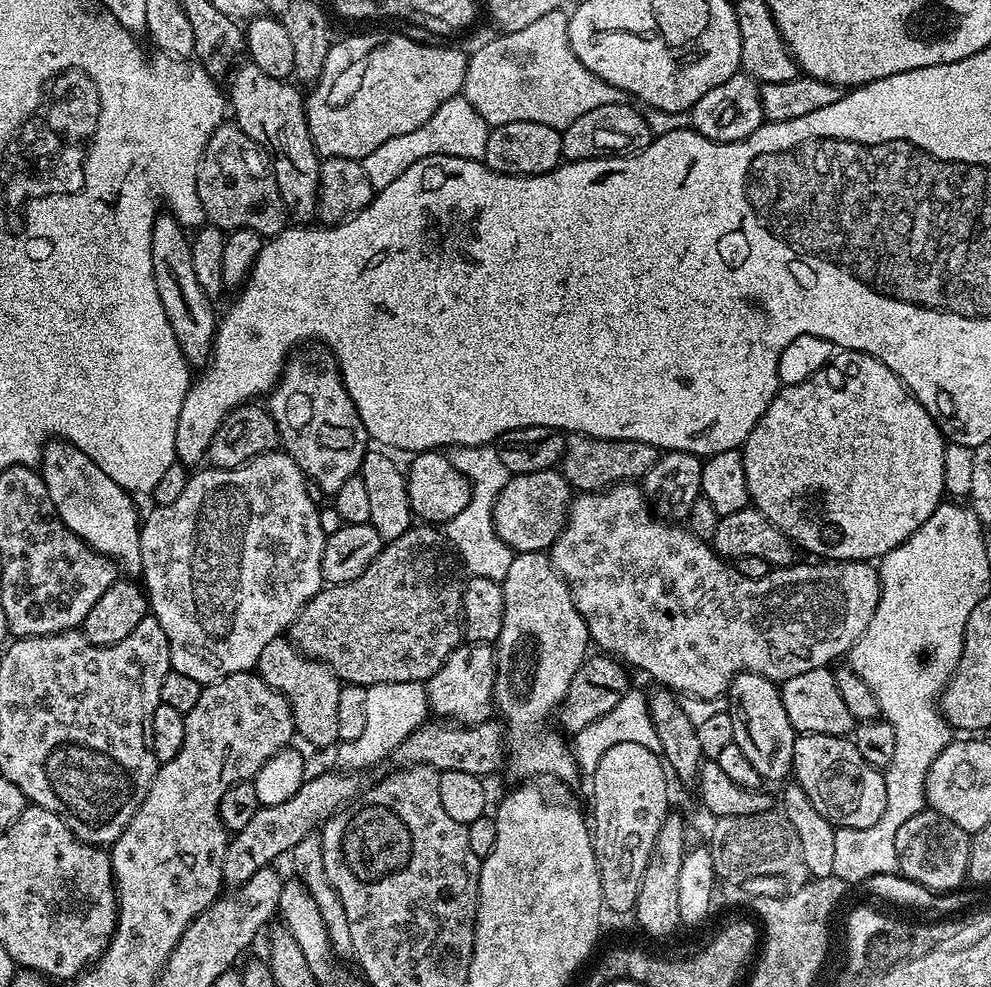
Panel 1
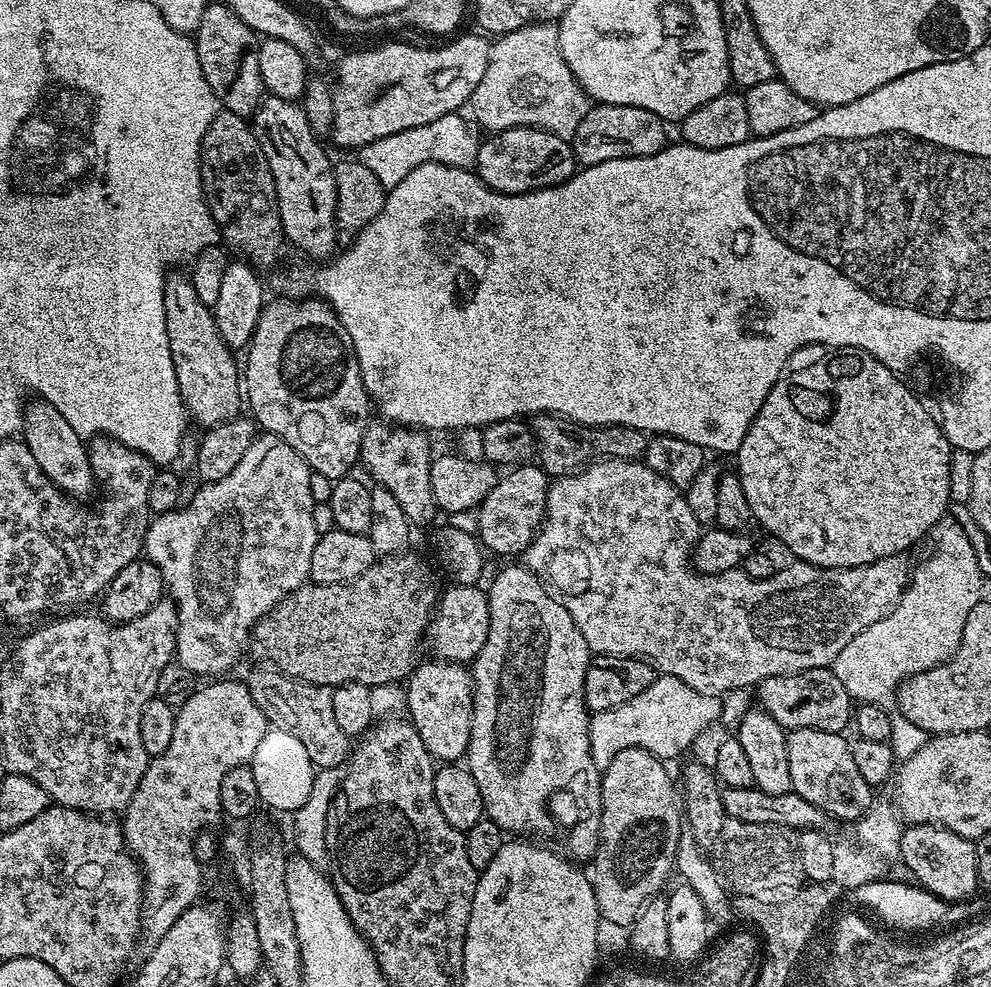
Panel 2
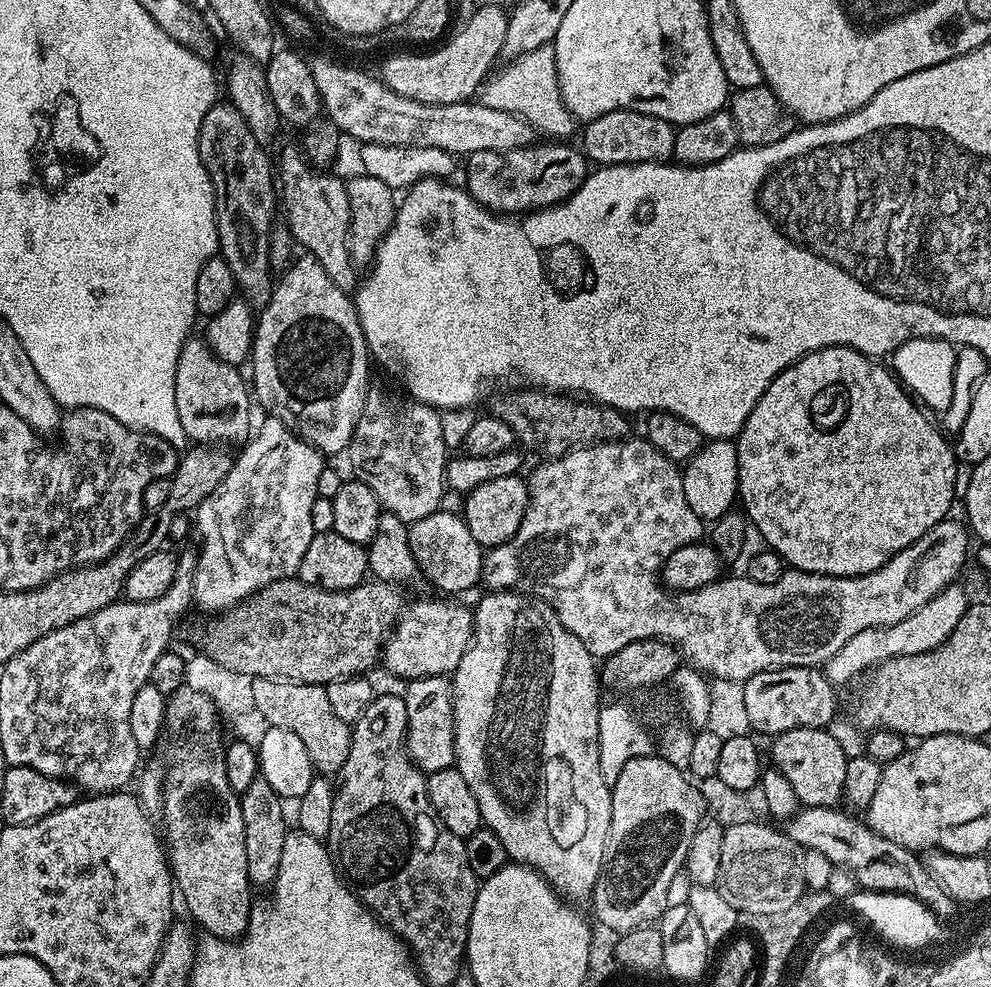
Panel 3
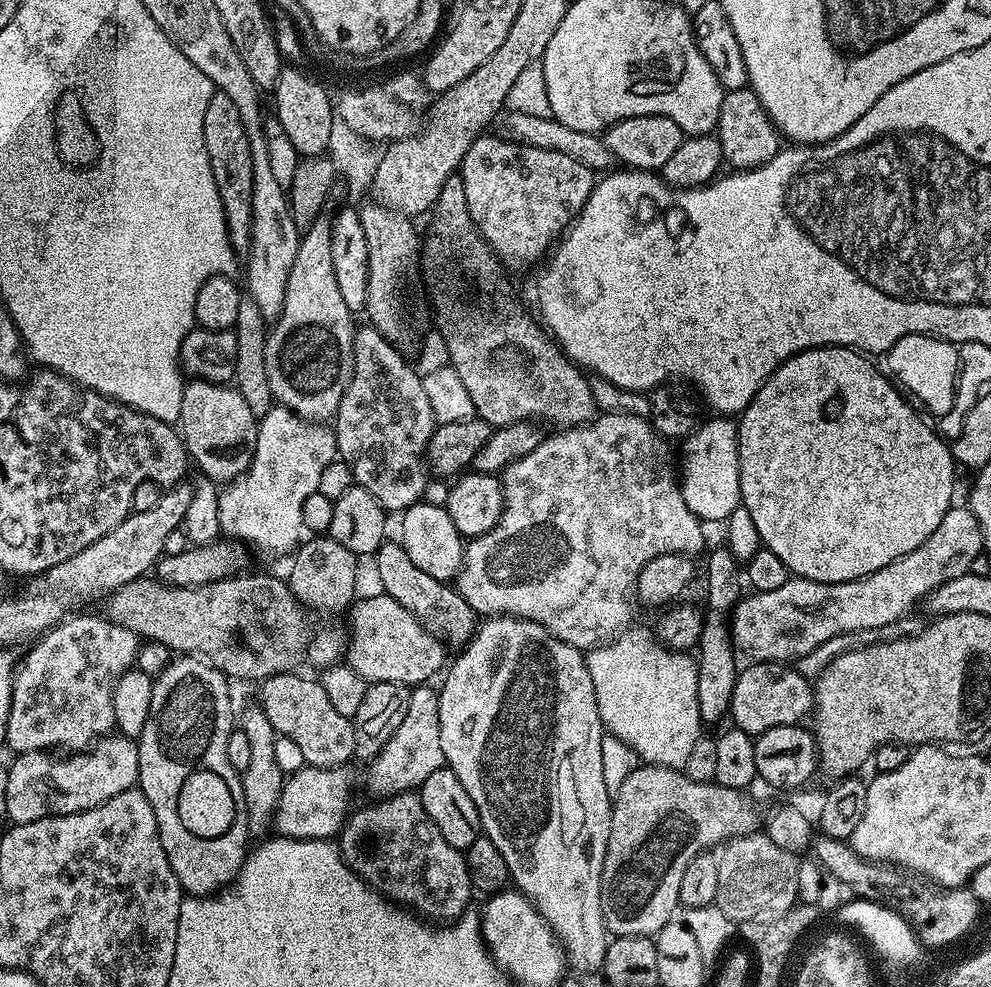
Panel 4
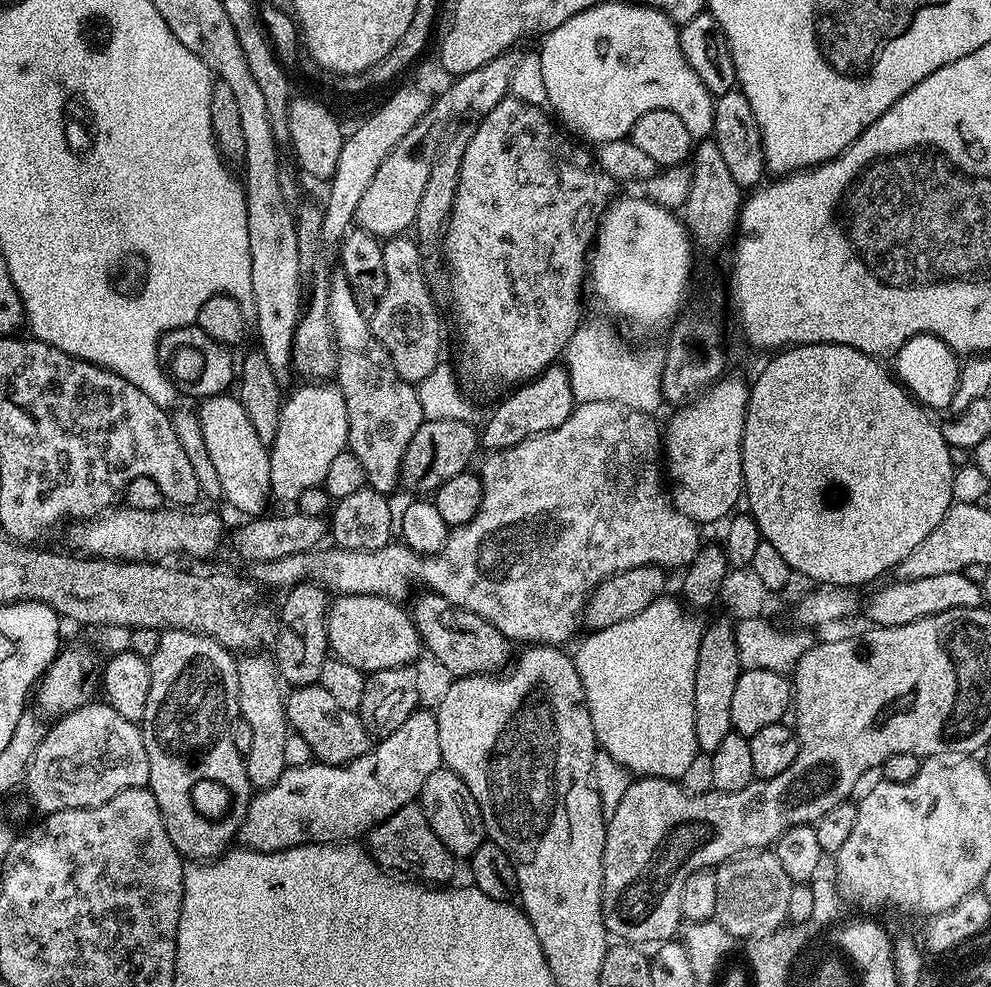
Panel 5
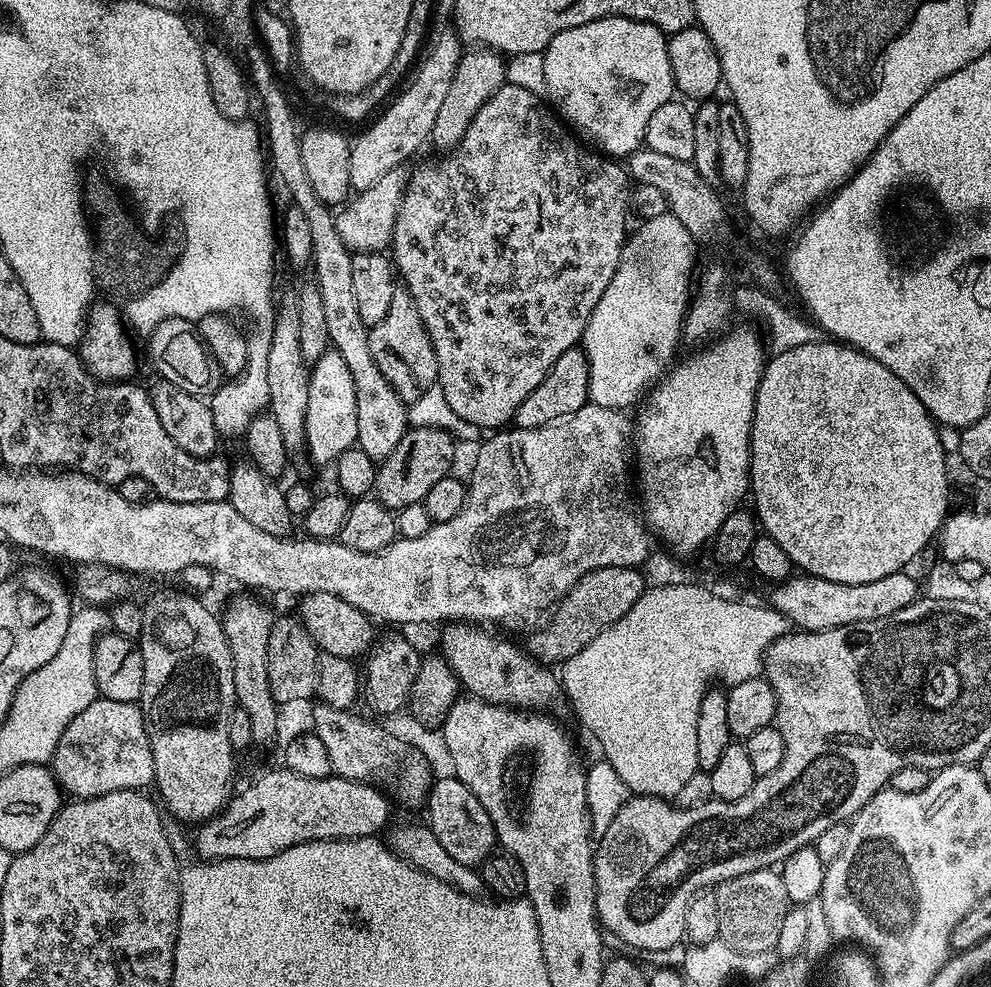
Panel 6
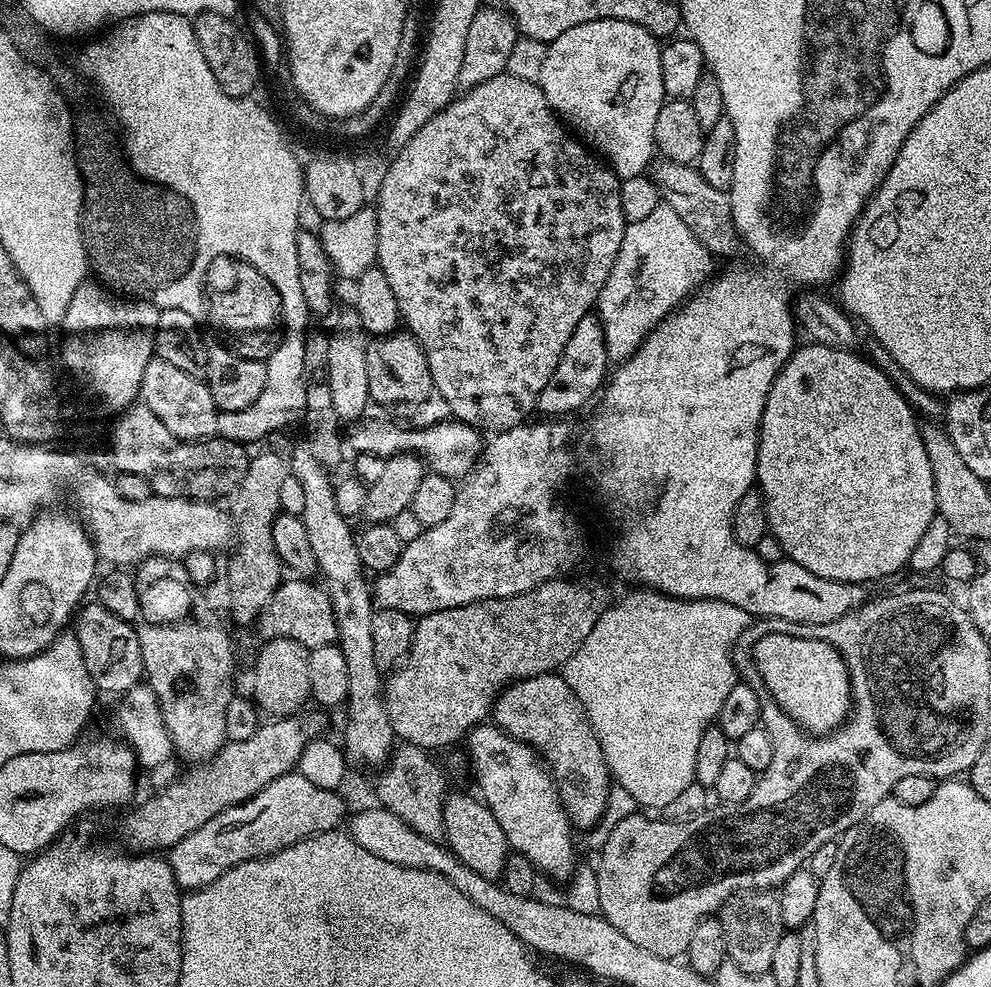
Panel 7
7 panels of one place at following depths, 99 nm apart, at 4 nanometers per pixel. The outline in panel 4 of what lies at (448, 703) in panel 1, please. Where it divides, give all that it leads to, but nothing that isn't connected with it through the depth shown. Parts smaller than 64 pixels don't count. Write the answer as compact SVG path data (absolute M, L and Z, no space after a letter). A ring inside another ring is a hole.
M416 686L412 688L412 697L410 698L410 706L406 710L406 718L402 722L402 726L398 726L396 733L388 739L386 746L377 756L373 756L368 768L368 784L377 793L377 797L394 796L397 792L410 792L419 789L422 782L426 782L426 778L430 778L430 774L434 774L434 770L445 767L444 755L442 754L442 730L438 722L438 702L440 701L440 693L432 686Z

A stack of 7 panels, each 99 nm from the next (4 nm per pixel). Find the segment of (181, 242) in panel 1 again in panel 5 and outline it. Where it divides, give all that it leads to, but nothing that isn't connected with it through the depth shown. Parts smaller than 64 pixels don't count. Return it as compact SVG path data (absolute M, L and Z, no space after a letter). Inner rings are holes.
M235 395L210 396L201 399L199 404L202 438L206 440L210 462L214 462L214 471L218 473L220 496L228 499L229 506L237 508L244 518L259 517L267 509L264 507L272 496L269 445L258 438L246 410Z

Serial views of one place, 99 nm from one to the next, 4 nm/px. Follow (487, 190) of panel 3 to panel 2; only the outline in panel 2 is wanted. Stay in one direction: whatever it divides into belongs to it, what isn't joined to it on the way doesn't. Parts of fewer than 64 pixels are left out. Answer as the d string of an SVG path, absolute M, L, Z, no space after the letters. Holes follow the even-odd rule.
M511 128L481 139L474 169L487 188L502 194L526 194L549 188L569 180L577 170L571 143L541 128Z

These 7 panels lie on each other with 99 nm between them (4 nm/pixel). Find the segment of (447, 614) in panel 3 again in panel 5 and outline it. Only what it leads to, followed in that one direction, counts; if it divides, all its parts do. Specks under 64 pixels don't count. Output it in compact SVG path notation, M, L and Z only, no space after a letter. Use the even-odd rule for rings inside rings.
M337 595L331 601L326 622L331 655L342 662L350 662L350 666L365 674L415 665L420 652L422 656L420 635L416 633L411 615L400 607L397 601L386 596Z

